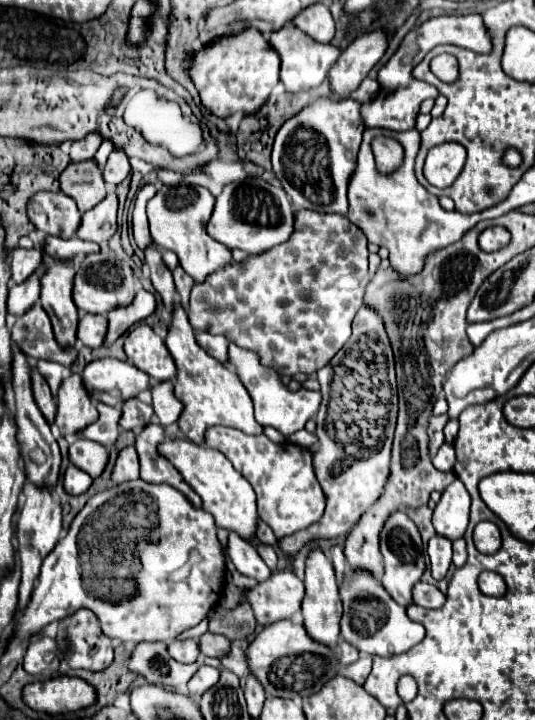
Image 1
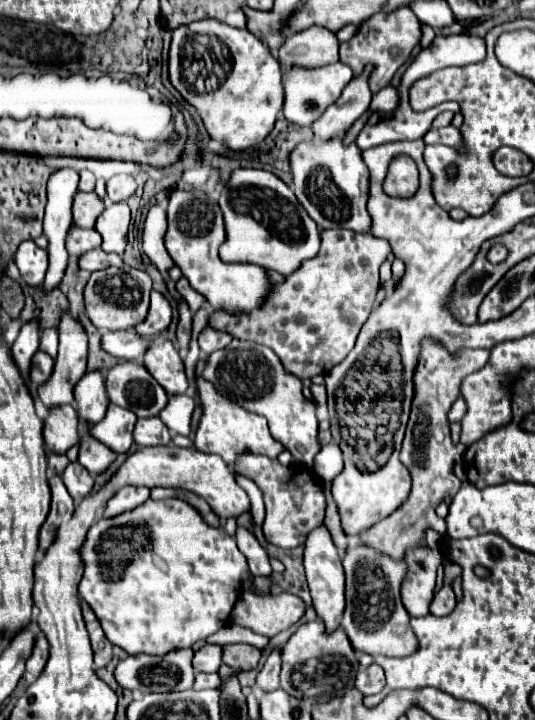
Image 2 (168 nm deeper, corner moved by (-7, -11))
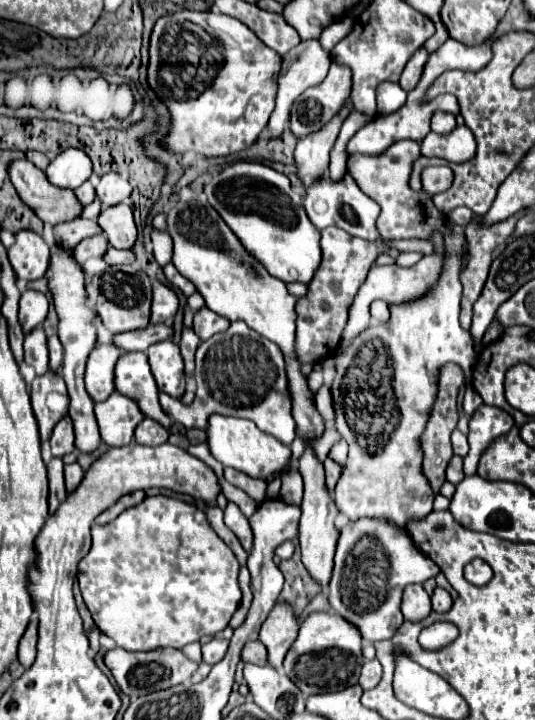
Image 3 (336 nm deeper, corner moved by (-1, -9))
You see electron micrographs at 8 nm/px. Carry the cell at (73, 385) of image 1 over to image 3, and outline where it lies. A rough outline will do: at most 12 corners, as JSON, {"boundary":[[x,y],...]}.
{"boundary":[[96,345],[86,365],[86,391],[100,403],[114,385],[120,349]]}

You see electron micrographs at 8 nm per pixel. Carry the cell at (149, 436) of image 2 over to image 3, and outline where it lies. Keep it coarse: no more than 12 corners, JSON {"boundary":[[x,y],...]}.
{"boundary":[[144,419],[136,427],[140,445],[166,443],[170,433],[156,421]]}

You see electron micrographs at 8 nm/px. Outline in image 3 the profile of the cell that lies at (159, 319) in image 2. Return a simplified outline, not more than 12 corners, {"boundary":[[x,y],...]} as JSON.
{"boundary":[[152,283],[150,323],[170,323],[180,301],[174,289]]}

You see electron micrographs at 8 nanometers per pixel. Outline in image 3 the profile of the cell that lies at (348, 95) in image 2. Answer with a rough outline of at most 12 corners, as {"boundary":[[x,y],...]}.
{"boundary":[[346,105],[324,129],[298,141],[294,159],[306,185],[328,173]]}

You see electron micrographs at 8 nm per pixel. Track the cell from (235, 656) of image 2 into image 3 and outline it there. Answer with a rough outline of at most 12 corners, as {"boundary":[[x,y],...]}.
{"boundary":[[260,641],[242,649],[242,661],[254,665],[268,663],[268,651]]}

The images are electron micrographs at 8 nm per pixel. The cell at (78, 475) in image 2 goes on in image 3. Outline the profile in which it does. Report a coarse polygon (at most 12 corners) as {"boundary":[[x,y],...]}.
{"boundary":[[78,463],[64,467],[66,489],[74,491],[84,477]]}

